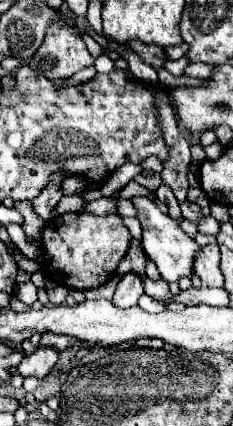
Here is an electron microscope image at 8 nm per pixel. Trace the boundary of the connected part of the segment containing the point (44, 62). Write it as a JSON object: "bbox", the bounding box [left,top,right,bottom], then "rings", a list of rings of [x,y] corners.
{"bbox":[30,25,94,87],"rings":[[[56,25],[48,29],[42,47],[30,59],[30,67],[50,79],[54,87],[62,87],[74,73],[92,63],[94,57],[76,35],[76,29],[60,29]]]}

